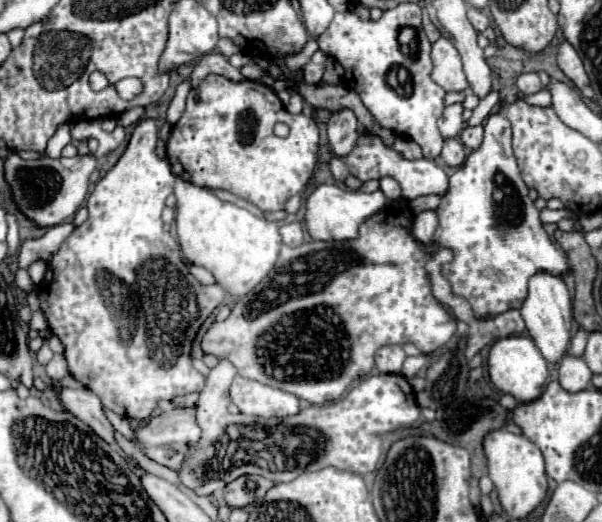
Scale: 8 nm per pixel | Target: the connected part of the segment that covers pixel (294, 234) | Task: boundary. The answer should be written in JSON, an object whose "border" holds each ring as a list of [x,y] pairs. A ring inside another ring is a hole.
{"border":[[[290,223],[290,225],[282,225],[280,227],[280,235],[282,235],[282,241],[290,247],[298,247],[304,243],[304,231],[302,231],[302,225],[300,223]]]}

